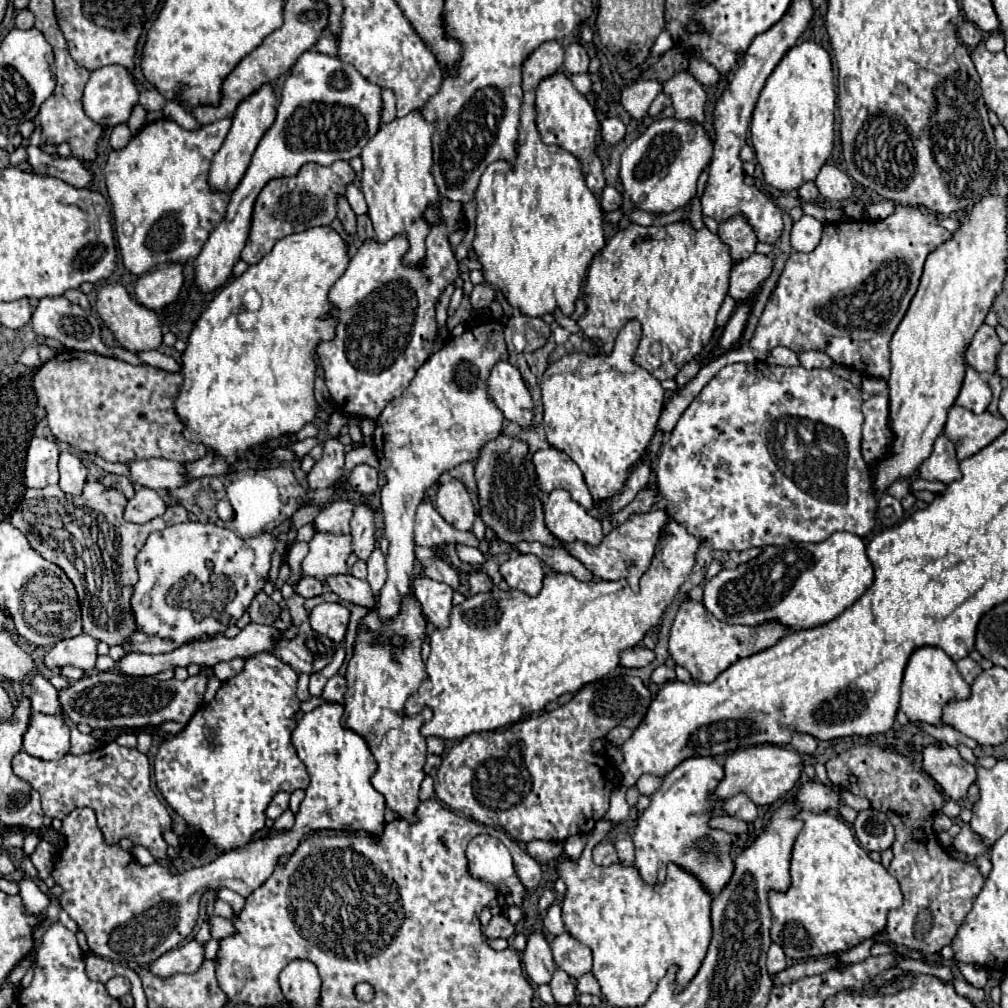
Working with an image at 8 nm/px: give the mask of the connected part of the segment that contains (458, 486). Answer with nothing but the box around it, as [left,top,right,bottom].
[436,477,476,531]

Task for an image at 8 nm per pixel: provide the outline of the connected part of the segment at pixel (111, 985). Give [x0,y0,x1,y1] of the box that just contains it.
[106,977,130,999]

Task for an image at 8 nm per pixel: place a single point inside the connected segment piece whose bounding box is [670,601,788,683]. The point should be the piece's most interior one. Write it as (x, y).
(704, 646)

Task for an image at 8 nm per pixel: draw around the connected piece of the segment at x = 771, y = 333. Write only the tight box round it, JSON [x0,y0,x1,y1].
[656,205,952,433]

